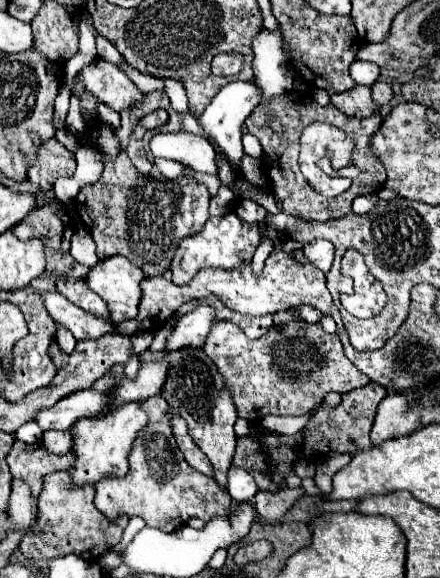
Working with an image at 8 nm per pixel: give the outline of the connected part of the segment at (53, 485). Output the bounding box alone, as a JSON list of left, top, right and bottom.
[22,472,130,562]

